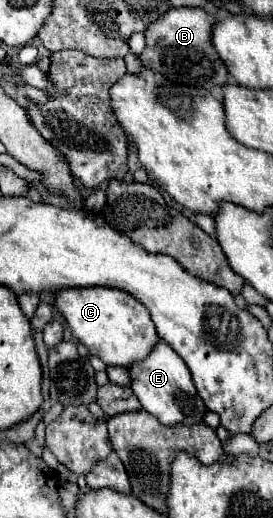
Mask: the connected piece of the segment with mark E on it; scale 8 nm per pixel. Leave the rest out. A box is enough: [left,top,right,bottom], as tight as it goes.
[129,340,207,426]

